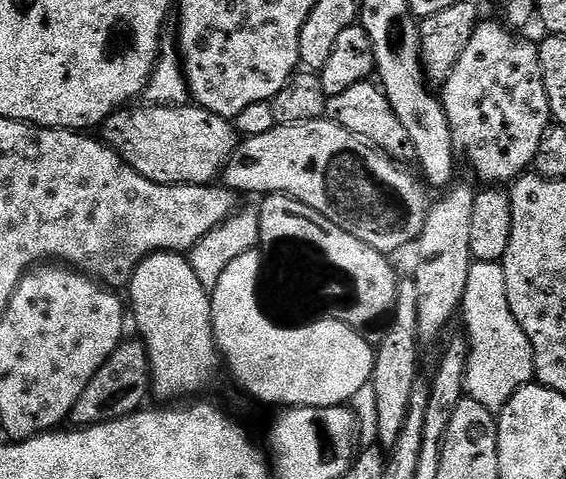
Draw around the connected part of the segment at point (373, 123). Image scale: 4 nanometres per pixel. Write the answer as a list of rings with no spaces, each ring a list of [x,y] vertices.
[[[365,79],[358,85],[344,89],[344,93],[329,96],[326,101],[326,115],[344,129],[348,129],[348,133],[358,135],[371,147],[378,148],[395,163],[410,165],[415,162],[416,149],[412,149],[408,132],[404,130],[404,125],[400,125],[400,117],[396,117],[396,109],[392,109],[388,97],[377,82]]]

